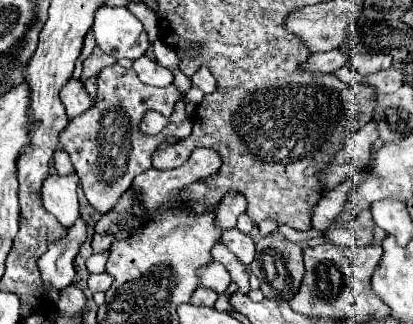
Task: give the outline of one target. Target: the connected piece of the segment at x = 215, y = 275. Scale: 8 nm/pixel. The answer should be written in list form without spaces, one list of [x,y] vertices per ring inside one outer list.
[[[209,263],[205,269],[201,269],[201,285],[203,287],[223,293],[229,287],[229,283],[231,283],[231,277],[221,263]]]

